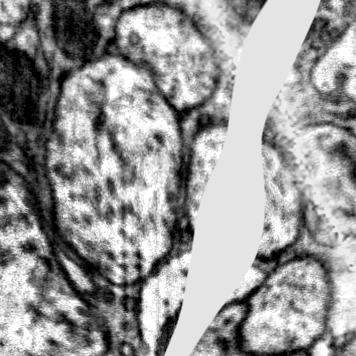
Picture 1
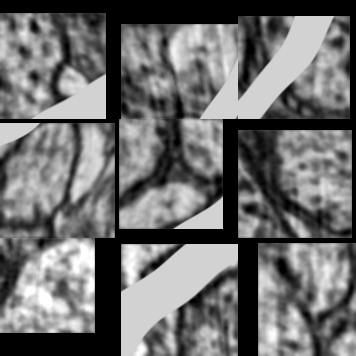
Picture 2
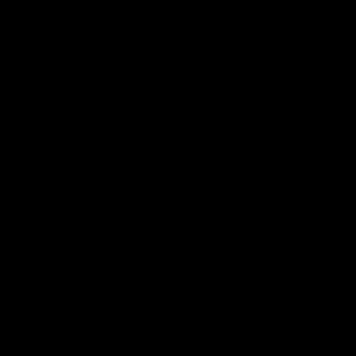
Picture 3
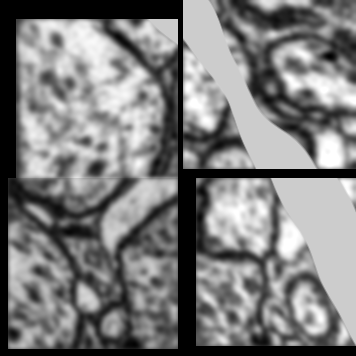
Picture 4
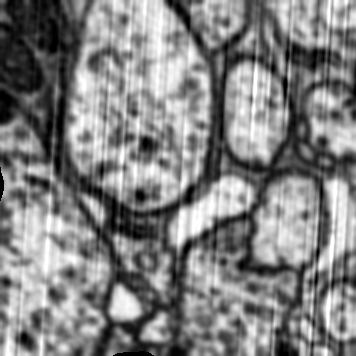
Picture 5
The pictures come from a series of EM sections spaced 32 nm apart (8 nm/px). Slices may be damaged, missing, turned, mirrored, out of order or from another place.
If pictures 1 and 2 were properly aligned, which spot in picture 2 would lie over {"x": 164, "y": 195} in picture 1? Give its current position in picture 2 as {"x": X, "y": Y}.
{"x": 154, "y": 130}

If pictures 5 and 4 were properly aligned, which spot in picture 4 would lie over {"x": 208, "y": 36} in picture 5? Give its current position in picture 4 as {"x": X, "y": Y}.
{"x": 153, "y": 55}

